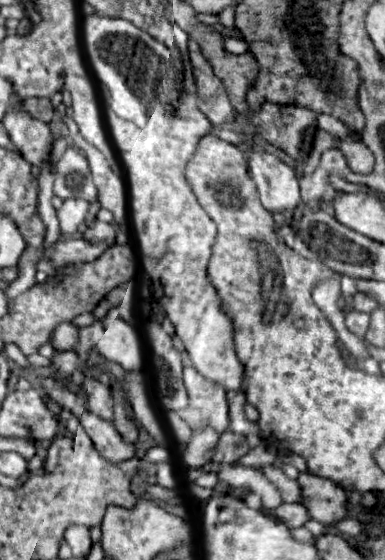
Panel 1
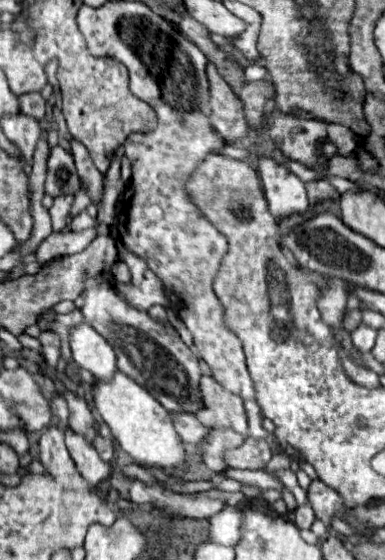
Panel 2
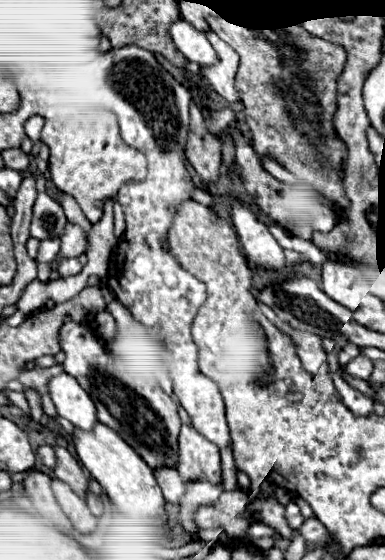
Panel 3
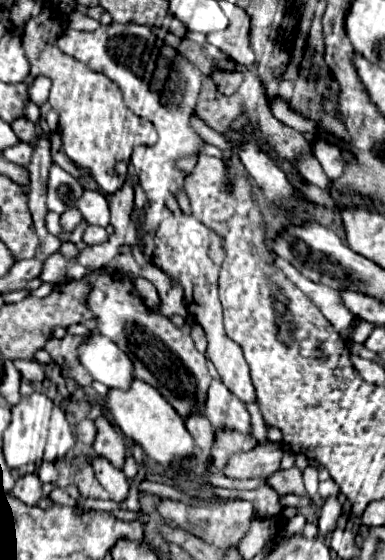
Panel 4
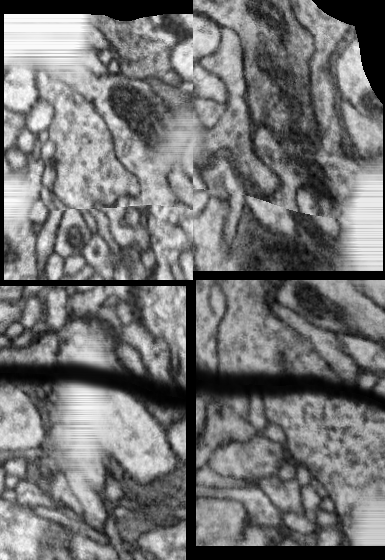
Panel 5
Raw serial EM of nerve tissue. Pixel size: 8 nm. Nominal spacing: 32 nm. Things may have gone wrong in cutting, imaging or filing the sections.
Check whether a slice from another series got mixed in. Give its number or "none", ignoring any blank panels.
none

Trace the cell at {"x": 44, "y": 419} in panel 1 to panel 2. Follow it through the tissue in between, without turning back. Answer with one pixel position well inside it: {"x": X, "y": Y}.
{"x": 17, "y": 399}

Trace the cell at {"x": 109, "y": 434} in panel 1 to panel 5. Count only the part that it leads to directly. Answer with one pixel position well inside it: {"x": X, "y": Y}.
{"x": 95, "y": 512}

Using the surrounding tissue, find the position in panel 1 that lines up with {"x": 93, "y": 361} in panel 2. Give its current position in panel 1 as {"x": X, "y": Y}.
{"x": 118, "y": 351}

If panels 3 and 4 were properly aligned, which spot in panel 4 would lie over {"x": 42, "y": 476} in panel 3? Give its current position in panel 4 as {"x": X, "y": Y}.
{"x": 81, "y": 454}

